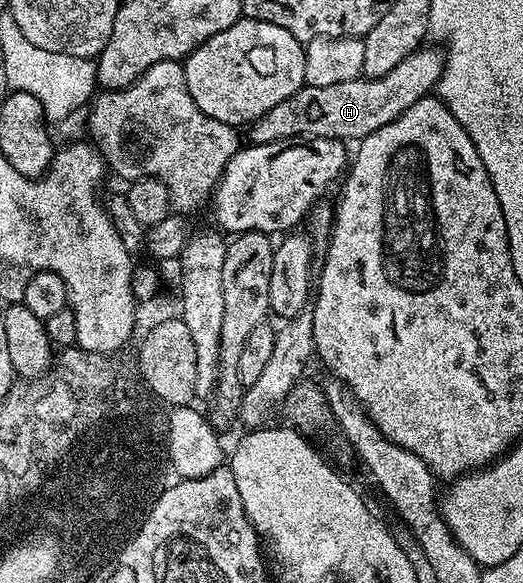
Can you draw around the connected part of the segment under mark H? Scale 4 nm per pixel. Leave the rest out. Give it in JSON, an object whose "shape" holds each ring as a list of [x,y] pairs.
{"shape":[[[421,46],[406,61],[394,65],[390,73],[377,79],[363,77],[354,81],[342,81],[339,85],[299,87],[286,101],[278,101],[270,113],[252,120],[247,128],[249,144],[274,143],[281,139],[338,139],[359,141],[370,133],[390,125],[414,101],[433,94],[444,72],[445,52],[435,46]]]}

